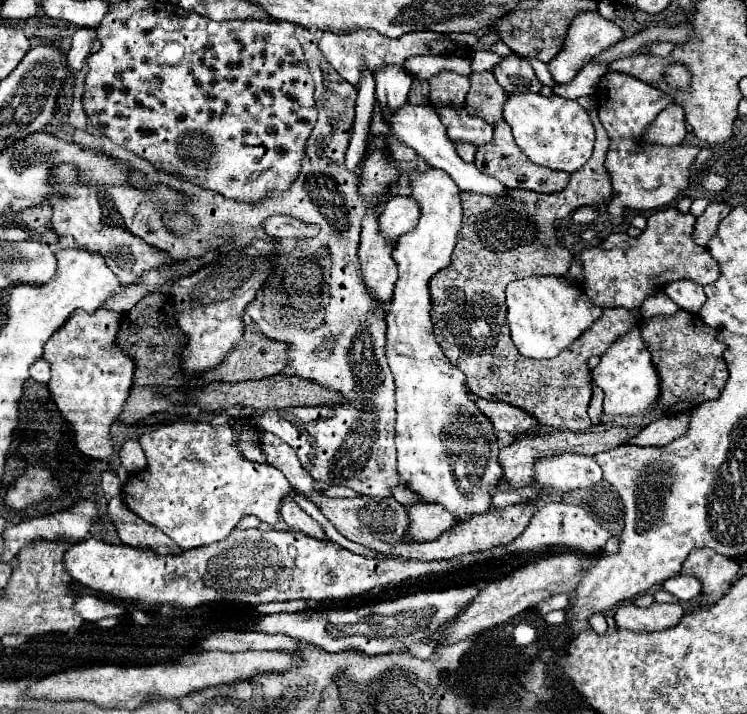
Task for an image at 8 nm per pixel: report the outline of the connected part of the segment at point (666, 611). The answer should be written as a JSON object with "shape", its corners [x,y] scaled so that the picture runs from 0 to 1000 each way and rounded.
{"shape":[[[838,845],[825,853],[825,873],[830,881],[841,881],[849,887],[870,887],[884,881],[897,881],[910,873],[916,864],[916,853],[910,845],[876,845],[873,850],[851,850],[849,845]]]}

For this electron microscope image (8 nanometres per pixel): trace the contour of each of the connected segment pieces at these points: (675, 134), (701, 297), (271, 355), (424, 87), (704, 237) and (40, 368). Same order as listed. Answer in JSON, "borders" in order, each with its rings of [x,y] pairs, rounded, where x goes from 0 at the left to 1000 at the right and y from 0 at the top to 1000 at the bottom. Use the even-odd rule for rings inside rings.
{"borders":[[[[905,144],[894,147],[865,183],[862,197],[884,203],[908,203],[918,189],[918,161],[916,153]]],[[[905,394],[892,402],[892,410],[897,419],[908,424],[910,433],[918,433],[921,438],[934,438],[937,430],[945,422],[945,413],[940,408],[940,399],[929,394]]],[[[332,455],[329,464],[327,464],[327,475],[324,480],[308,492],[308,497],[303,497],[300,508],[289,517],[289,520],[281,520],[276,525],[270,525],[270,531],[276,536],[284,536],[284,534],[308,534],[308,536],[319,536],[319,534],[332,534],[332,531],[353,531],[353,528],[364,528],[369,522],[378,522],[378,517],[383,514],[386,508],[386,489],[388,483],[386,480],[378,480],[378,478],[367,478],[361,472],[356,472],[353,466],[348,464],[340,464],[340,455]]],[[[554,111],[549,133],[546,133],[546,141],[552,141],[552,147],[573,147],[573,133],[576,133],[573,113]]],[[[950,284],[940,304],[932,307],[929,318],[929,335],[934,343],[948,343],[948,338],[961,326],[964,307],[969,307],[977,298],[977,290],[972,284]]],[[[56,503],[48,506],[48,508],[40,514],[39,521],[43,531],[48,531],[48,534],[54,534],[54,536],[64,536],[68,528],[66,511],[62,511]]]]}

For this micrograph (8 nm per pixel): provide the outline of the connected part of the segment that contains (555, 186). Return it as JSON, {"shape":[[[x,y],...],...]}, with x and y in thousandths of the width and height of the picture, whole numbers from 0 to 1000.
{"shape":[[[675,167],[661,172],[659,197],[640,206],[635,228],[637,228],[637,234],[643,234],[643,239],[669,251],[683,265],[710,265],[710,268],[718,268],[718,270],[739,270],[739,268],[752,268],[760,259],[760,251],[763,251],[763,245],[755,245],[750,239],[734,239],[731,234],[723,234],[723,231],[712,228],[696,211],[696,206],[691,206],[688,192],[685,192],[685,181],[680,178],[680,172]]]}

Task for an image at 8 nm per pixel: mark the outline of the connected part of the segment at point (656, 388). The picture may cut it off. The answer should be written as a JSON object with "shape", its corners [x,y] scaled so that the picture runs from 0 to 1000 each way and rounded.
{"shape":[[[857,461],[843,464],[830,472],[811,497],[806,497],[802,511],[791,520],[798,539],[809,548],[809,578],[814,581],[870,581],[881,570],[884,559],[884,525],[865,492]]]}

